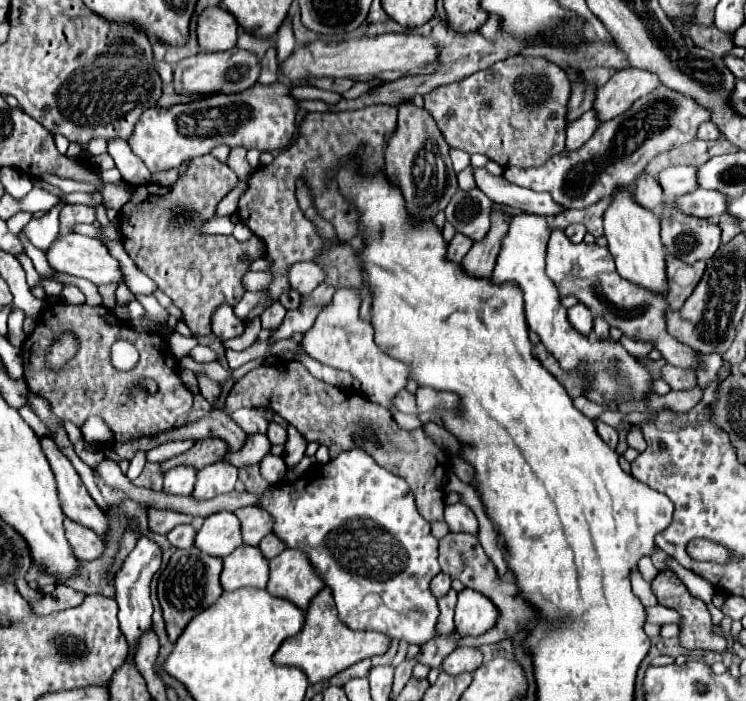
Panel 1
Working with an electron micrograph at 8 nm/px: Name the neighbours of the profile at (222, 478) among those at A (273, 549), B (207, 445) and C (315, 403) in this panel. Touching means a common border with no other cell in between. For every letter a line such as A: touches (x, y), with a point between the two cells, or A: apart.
A: apart
B: touches (210, 463)
C: apart

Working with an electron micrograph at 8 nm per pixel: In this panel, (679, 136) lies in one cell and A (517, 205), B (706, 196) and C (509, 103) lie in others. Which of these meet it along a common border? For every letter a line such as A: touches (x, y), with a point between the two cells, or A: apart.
A: touches (534, 190)
B: apart
C: touches (535, 167)

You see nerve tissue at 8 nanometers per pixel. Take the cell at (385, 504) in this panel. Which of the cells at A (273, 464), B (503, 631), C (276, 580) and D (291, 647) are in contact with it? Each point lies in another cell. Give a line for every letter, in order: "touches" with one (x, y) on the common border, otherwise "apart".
A: touches (278, 483)
B: touches (437, 556)
C: touches (309, 562)
D: touches (346, 624)

